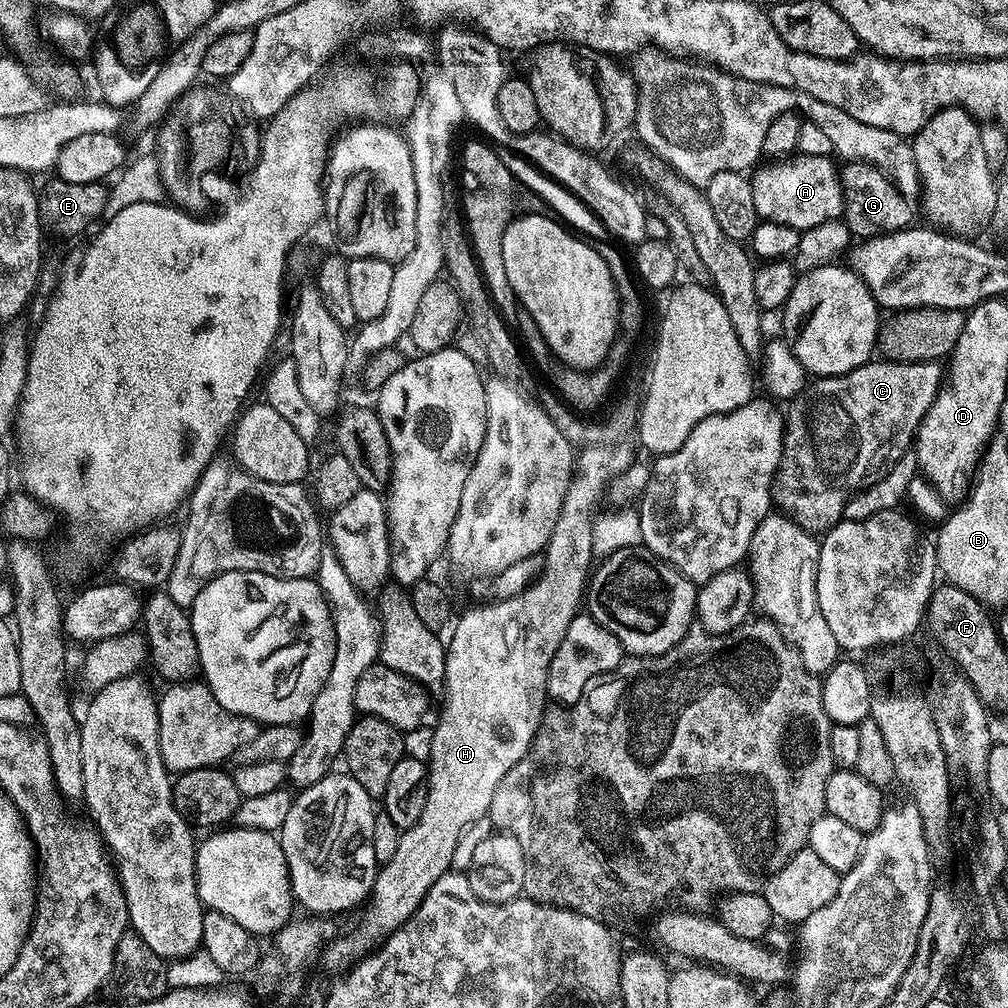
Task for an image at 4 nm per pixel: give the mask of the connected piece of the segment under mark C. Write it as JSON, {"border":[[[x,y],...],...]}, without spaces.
{"border":[[[887,358],[881,359],[881,361],[881,364],[876,364],[877,362],[863,364],[862,366],[858,366],[853,372],[847,372],[841,376],[822,376],[813,379],[811,383],[805,387],[804,391],[801,392],[799,396],[792,397],[788,404],[790,405],[788,412],[786,410],[786,415],[783,417],[784,449],[782,450],[781,462],[777,467],[776,476],[773,478],[772,500],[774,501],[775,507],[779,509],[783,515],[790,517],[792,521],[807,529],[808,532],[823,534],[835,526],[839,520],[843,520],[844,507],[848,505],[853,495],[859,492],[861,488],[873,483],[877,478],[883,476],[888,469],[896,465],[893,460],[884,462],[886,456],[892,454],[892,458],[894,458],[894,456],[898,457],[898,454],[903,454],[903,456],[909,455],[917,433],[920,430],[920,423],[924,420],[924,415],[930,410],[934,398],[939,394],[942,381],[946,376],[945,369],[940,369],[941,365],[934,360],[921,360],[918,364],[902,364]]]}

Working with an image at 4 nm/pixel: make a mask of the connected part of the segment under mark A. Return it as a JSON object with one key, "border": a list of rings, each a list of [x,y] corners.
{"border":[[[796,154],[791,158],[770,162],[766,168],[757,167],[751,173],[750,181],[754,210],[757,211],[759,219],[769,224],[785,224],[801,230],[822,226],[822,222],[841,219],[846,212],[844,188],[840,185],[837,165],[832,165],[832,162],[826,156]]]}

